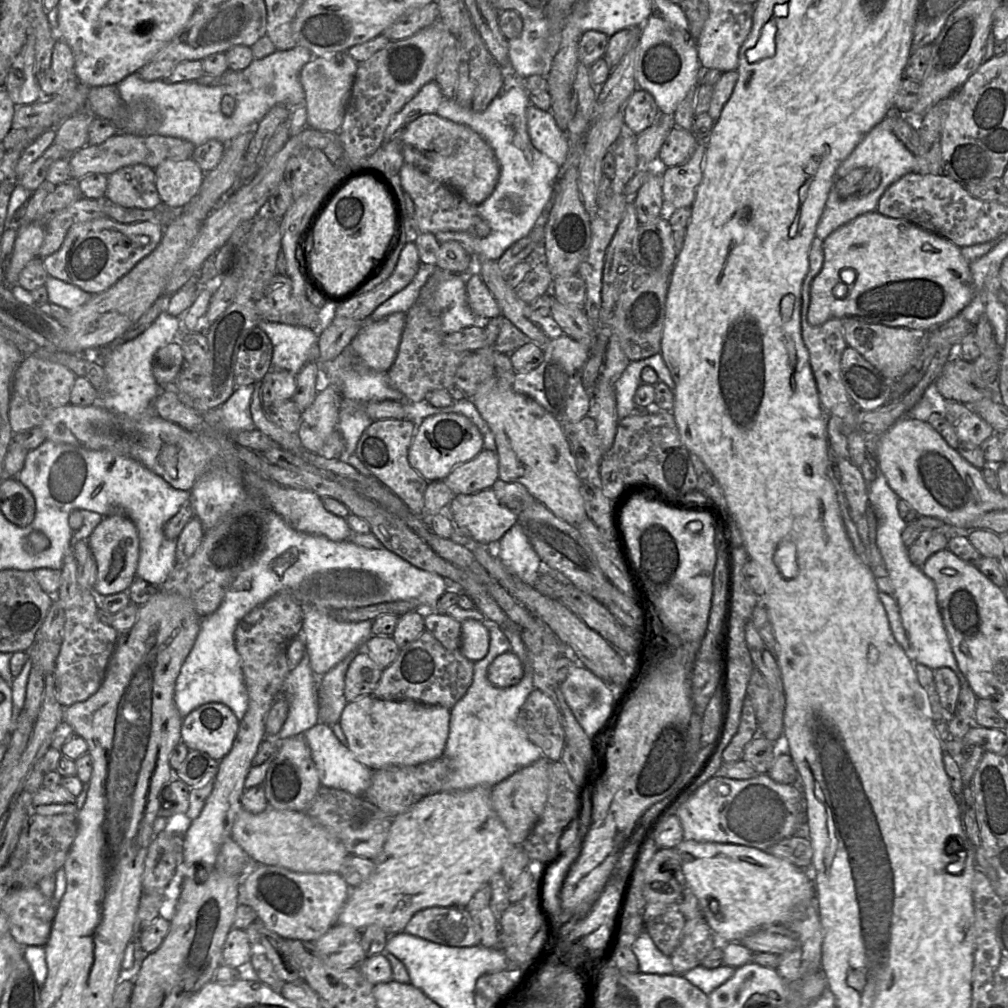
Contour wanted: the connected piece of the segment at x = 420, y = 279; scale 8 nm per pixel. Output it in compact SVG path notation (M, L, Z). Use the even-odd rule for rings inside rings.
M421 263L413 280L404 289L379 305L369 320L378 321L396 312L407 313L415 303L420 289L435 270L436 266Z

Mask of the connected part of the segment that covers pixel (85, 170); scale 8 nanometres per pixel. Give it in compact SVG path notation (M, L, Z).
M117 133L100 145L87 145L73 153L68 159L71 168L72 178L77 182L90 174L104 174L109 176L120 168L143 164L156 169L165 160L185 160L192 158L195 145L188 140L181 138L151 135L136 136L124 133Z

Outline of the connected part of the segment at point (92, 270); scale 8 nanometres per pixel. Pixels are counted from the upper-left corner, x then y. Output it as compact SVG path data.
M109 217L73 225L55 253L43 258L49 276L96 295L108 290L150 255L162 240L165 227L151 222L124 224Z

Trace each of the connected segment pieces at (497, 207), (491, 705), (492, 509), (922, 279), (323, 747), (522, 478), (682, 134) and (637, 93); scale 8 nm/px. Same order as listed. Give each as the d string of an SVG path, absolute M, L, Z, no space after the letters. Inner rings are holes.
M524 87L502 91L483 112L461 106L455 98L443 98L437 115L469 126L481 135L492 148L500 168L500 175L493 193L477 206L480 215L488 222L491 233L479 237L467 232L437 232L437 241L458 241L473 257L494 261L515 242L526 237L537 219L548 209L555 185L559 181L561 166L539 151L531 142L527 130L526 112L531 104L529 92Z
M490 655L474 662L472 683L466 694L454 705L449 722L449 735L444 750L449 774L441 791L467 790L477 786L494 787L521 768L542 757L549 761L560 760L566 745L565 731L556 705L541 690L534 689L531 660L524 662L524 675L521 681L508 688L493 686L487 679Z
M492 488L473 494L455 495L446 512L458 531L482 545L500 542L503 535L518 521L518 514L499 501Z
M876 210L873 212L865 213L850 221L849 223L841 226L833 231L828 237L823 240L824 262L820 272L815 276L811 284L810 303L807 312L807 319L809 324L819 326L832 318L852 318L869 324L880 324L889 327L903 327L925 333L933 326L940 325L949 319L958 315L971 301L974 290L972 282L972 273L969 263L964 259L961 254L961 249L948 239L929 232L912 222L905 219L896 219L884 216ZM844 281L848 285L846 294L838 297L834 294L834 288L839 283Z
M318 723L303 733L318 771L321 786L361 796L371 783L372 770L360 763L353 753L337 739L330 725Z
M496 376L484 381L471 400L494 435L499 459L499 480L524 485L537 501L545 505L558 518L573 526L586 519L588 516L581 492L582 483L576 473L570 445L562 424L534 399L515 392L511 387L500 387Z
M675 126L663 143L658 157L667 167L684 164L693 154L698 139L691 131Z
M640 87L632 93L623 107L624 123L636 136L652 126L660 114L654 97Z

